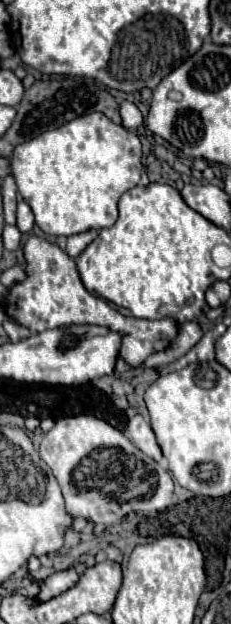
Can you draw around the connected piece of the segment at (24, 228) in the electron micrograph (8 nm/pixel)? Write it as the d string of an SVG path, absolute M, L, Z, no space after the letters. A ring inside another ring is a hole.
M24 201L18 203L16 217L18 217L18 229L22 233L30 233L32 227L34 227L34 213L32 213L32 209L30 209L28 203L24 203Z

